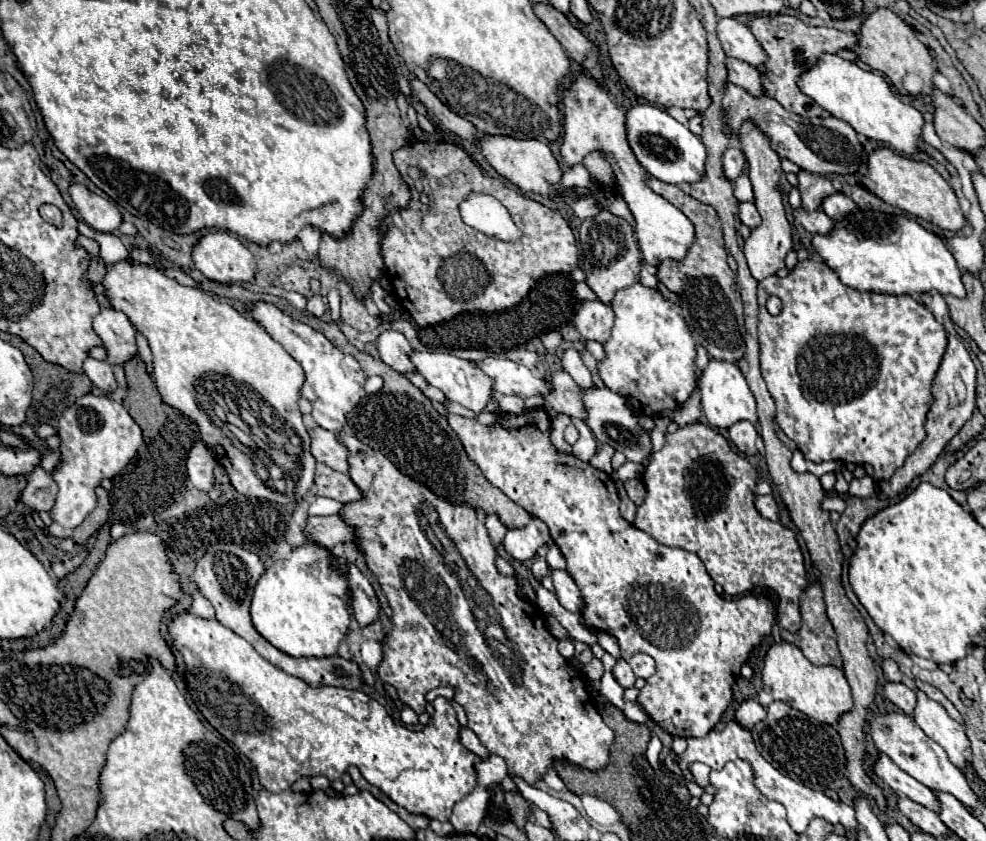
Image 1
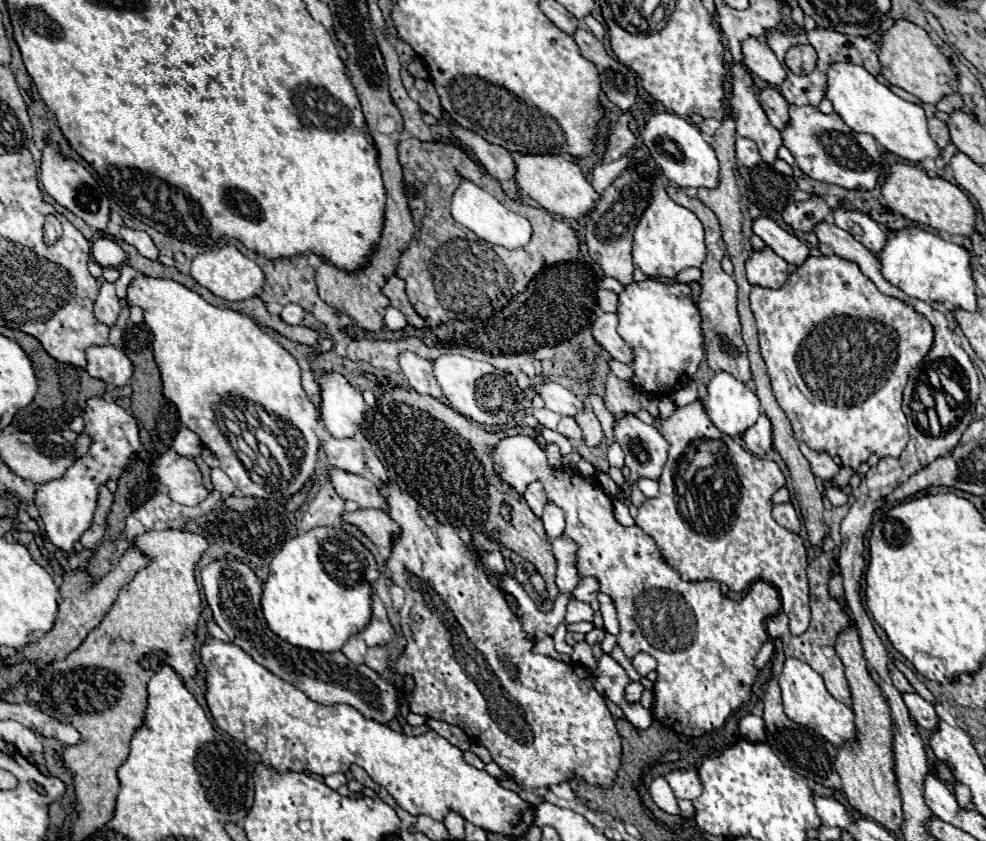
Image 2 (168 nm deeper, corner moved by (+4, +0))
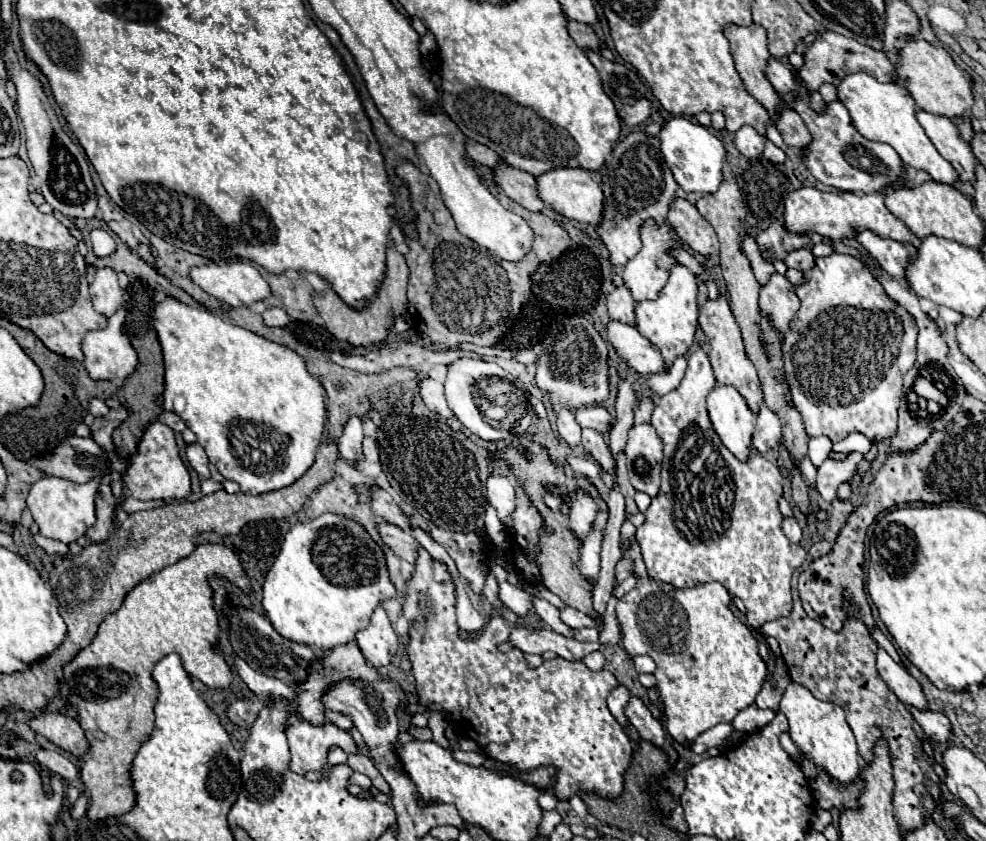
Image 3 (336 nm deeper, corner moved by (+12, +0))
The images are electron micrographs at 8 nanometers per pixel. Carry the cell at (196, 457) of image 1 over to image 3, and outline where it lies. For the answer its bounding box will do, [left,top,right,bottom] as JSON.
[158,411,186,433]

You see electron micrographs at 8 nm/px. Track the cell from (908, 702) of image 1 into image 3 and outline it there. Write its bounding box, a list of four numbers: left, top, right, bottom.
[906,707,952,743]

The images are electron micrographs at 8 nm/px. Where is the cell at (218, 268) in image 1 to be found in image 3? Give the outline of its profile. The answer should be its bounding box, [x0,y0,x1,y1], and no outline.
[190,259,270,307]

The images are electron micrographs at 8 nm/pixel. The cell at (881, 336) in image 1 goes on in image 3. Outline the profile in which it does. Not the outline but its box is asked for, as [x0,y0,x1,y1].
[782,253,916,443]

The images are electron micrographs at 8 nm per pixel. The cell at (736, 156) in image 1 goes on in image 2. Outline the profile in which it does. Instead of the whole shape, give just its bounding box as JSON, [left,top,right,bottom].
[736,137,760,169]

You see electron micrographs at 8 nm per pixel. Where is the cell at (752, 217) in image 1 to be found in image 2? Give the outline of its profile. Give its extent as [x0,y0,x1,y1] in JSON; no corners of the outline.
[752,217,808,265]

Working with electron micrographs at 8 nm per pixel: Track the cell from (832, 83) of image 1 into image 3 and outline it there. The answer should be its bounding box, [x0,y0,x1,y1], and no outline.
[838,73,960,185]

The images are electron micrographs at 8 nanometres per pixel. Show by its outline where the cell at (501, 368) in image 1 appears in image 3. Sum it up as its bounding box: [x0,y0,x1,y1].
[576,407,614,435]

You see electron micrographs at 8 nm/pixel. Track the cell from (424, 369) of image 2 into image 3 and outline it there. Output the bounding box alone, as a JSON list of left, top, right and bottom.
[420,377,454,419]

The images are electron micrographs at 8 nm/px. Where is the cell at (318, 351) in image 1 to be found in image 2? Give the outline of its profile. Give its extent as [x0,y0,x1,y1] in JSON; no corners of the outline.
[316,371,366,439]

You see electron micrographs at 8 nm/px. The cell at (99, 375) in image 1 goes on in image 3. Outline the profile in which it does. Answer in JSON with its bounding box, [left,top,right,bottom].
[82,309,138,383]

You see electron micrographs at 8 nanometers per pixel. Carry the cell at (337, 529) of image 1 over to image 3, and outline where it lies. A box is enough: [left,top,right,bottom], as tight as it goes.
[380,523,418,565]

